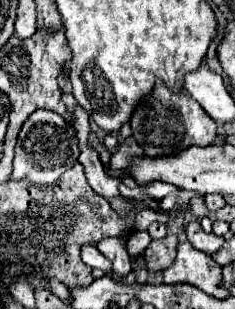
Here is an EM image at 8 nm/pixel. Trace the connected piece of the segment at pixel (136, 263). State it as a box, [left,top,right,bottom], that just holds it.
[132,255,148,283]

